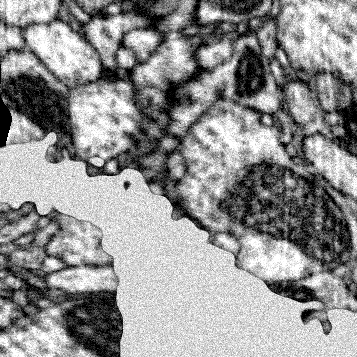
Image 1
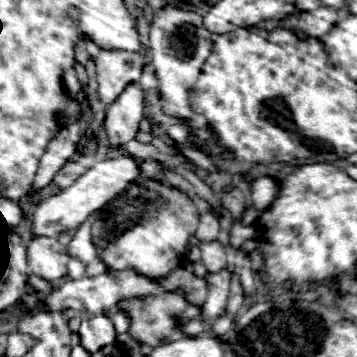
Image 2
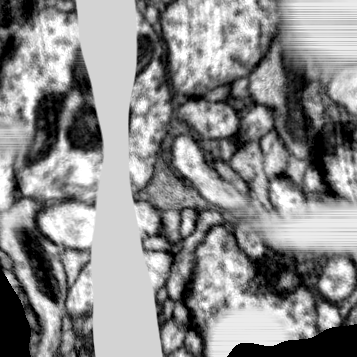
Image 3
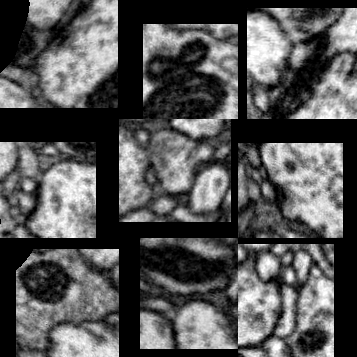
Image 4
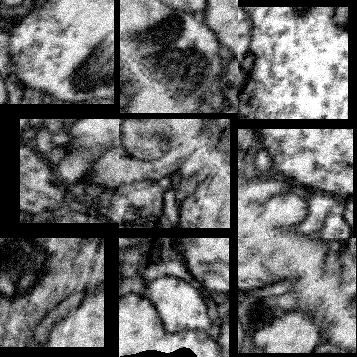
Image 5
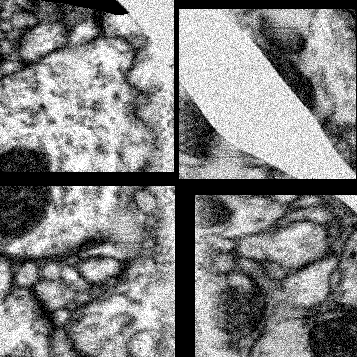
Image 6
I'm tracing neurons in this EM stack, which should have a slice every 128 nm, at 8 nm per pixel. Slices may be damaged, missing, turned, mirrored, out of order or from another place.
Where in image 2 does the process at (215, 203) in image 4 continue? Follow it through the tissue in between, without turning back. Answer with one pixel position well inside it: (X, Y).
(219, 284)

